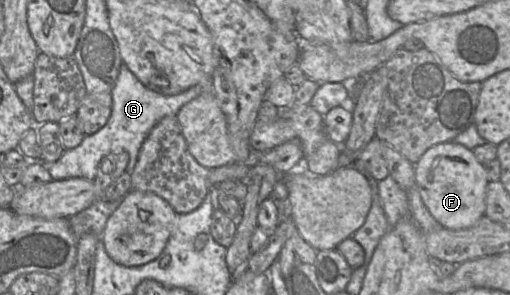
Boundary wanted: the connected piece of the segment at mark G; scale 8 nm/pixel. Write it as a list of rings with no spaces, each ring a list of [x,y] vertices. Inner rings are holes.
[[[123,63],[112,89],[112,111],[107,123],[96,133],[86,135],[80,145],[67,149],[54,163],[48,165],[53,180],[84,178],[93,181],[100,161],[110,153],[127,152],[129,162],[126,172],[131,174],[137,163],[140,148],[153,127],[166,116],[176,116],[178,111],[201,93],[213,93],[212,82],[199,83],[176,95],[162,95],[144,86]]]

